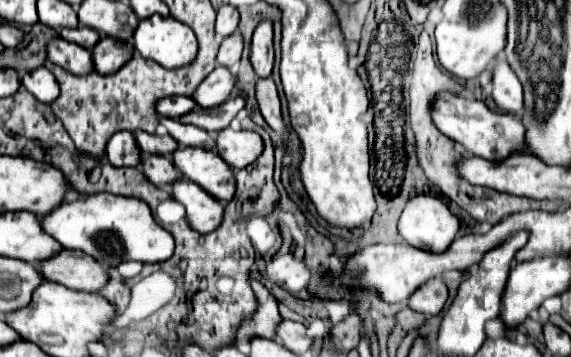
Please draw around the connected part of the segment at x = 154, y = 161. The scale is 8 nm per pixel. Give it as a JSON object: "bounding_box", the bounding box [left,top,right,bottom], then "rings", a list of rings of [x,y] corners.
{"bounding_box":[142,154,182,184],"rings":[[[142,154],[142,170],[146,178],[152,184],[172,184],[182,178],[180,170],[172,166],[172,160],[166,156],[154,156],[154,154]]]}

